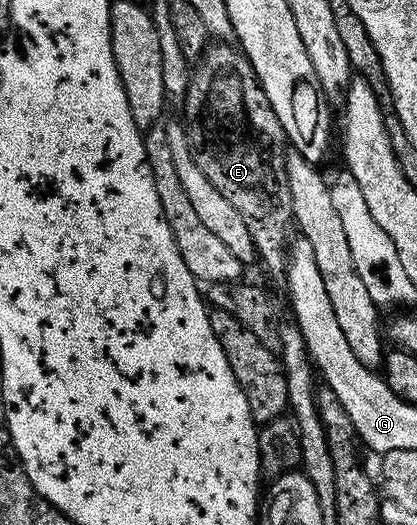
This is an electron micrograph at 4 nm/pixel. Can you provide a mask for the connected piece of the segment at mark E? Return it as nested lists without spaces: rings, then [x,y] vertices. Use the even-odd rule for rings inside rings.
[[[226,42],[211,43],[201,62],[193,65],[190,86],[184,97],[186,137],[196,166],[204,170],[204,178],[208,178],[208,182],[212,182],[212,186],[216,186],[216,190],[220,190],[220,194],[224,194],[224,198],[240,210],[240,218],[244,218],[244,226],[248,226],[257,259],[262,260],[278,282],[282,282],[286,279],[286,257],[295,227],[292,190],[288,186],[286,173],[288,144],[254,68],[237,47],[230,46]]]

